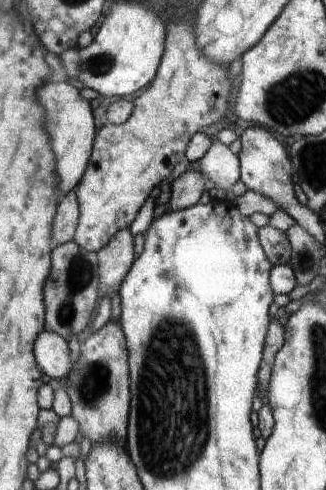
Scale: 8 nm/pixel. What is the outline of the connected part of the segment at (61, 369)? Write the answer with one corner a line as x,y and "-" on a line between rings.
52,331
41,332
41,340
37,340
37,364
50,378
66,378
73,366
68,342

